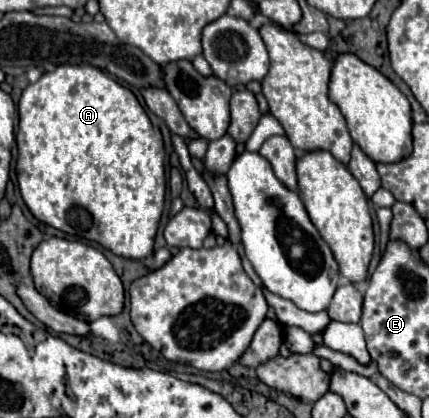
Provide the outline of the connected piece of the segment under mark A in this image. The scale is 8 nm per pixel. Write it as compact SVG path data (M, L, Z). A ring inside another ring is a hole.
M62 64L22 92L18 102L18 162L20 194L40 222L70 236L98 242L116 256L144 260L154 252L164 194L166 152L161 132L153 127L134 92L100 68Z

